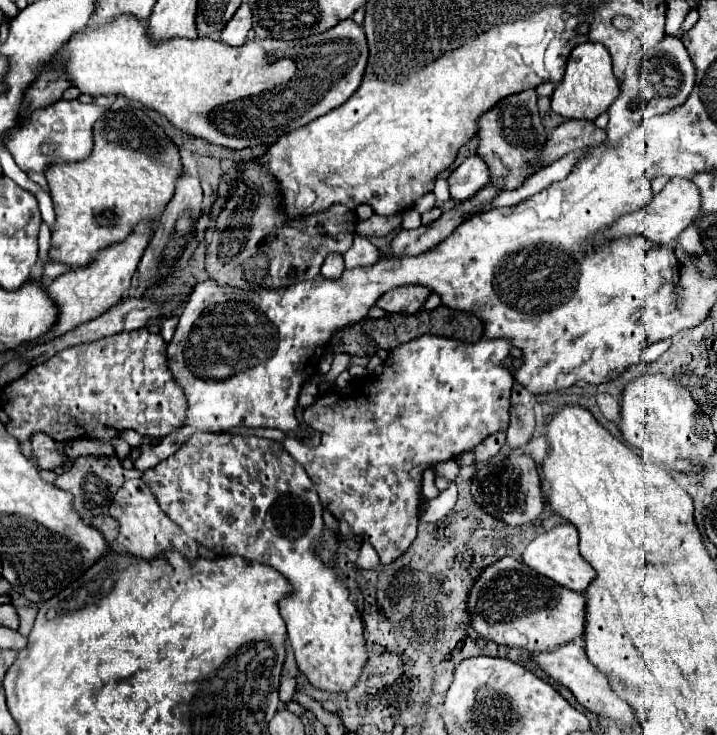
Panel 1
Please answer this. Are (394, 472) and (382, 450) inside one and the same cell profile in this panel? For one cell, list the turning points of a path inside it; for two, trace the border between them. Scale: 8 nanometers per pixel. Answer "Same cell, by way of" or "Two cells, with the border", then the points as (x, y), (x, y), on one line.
Same cell, by way of (394, 458)

